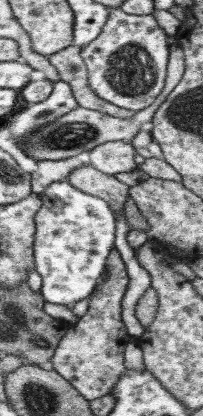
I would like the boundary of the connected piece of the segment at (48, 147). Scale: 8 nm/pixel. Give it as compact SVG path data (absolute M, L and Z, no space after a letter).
M171 46L169 50L168 70L163 90L150 106L141 111L137 111L131 118L117 118L85 108L75 108L67 114L56 118L40 129L37 129L32 135L24 140L22 146L23 154L33 160L61 160L72 156L80 155L82 152L89 152L92 148L100 144L111 141L125 141L131 143L133 137L139 132L145 122L151 122L155 111L157 111L167 96L179 84L185 74L185 62L183 50L178 46Z

